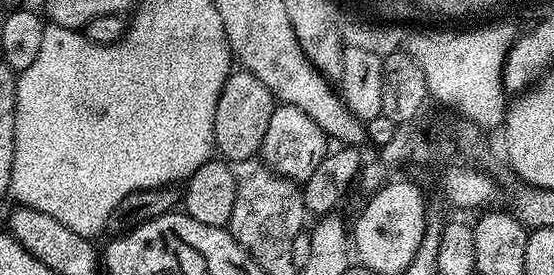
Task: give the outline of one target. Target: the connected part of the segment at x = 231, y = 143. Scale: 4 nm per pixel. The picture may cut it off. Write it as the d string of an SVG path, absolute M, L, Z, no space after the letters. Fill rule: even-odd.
M242 68L228 74L217 100L217 112L213 120L216 151L231 164L247 162L254 154L256 157L262 151L265 132L276 105L277 99L269 92L269 88L265 88L265 84L261 84L261 80L257 80L257 76Z

